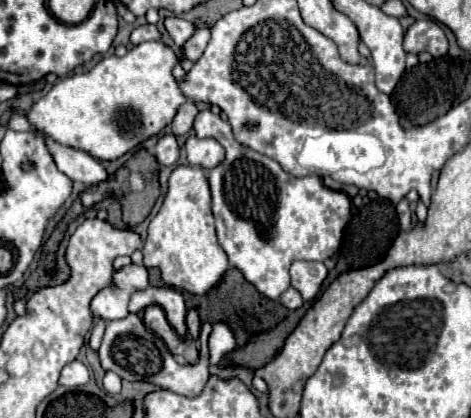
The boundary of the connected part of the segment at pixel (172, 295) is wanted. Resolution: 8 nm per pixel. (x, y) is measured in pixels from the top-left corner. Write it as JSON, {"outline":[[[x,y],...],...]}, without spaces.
{"outline":[[[163,286],[163,288],[147,288],[141,292],[135,292],[131,296],[129,302],[129,312],[143,312],[147,306],[161,306],[167,314],[167,320],[171,322],[171,326],[181,337],[181,312],[186,309],[184,297],[181,296],[179,290],[171,288],[171,286]]]}

